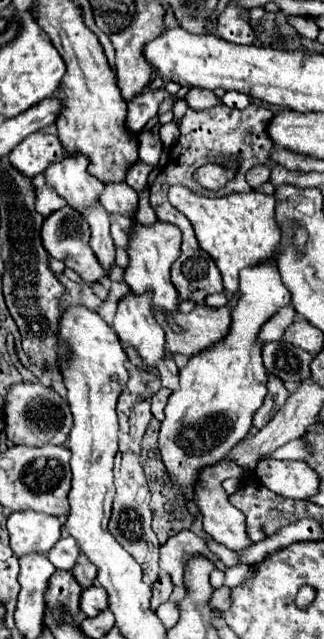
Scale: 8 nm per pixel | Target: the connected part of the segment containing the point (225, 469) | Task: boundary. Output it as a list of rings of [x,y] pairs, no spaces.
[[[218,461],[216,465],[208,465],[208,469],[202,469],[200,479],[194,485],[194,493],[192,493],[192,501],[198,505],[198,511],[202,515],[202,523],[204,523],[204,531],[216,539],[218,543],[226,545],[232,551],[240,551],[244,547],[248,547],[252,541],[246,535],[246,525],[244,525],[244,513],[240,513],[230,501],[228,495],[222,489],[222,481],[230,479],[230,477],[242,477],[242,469],[232,465],[230,461]]]

